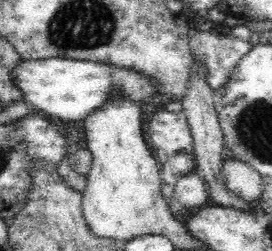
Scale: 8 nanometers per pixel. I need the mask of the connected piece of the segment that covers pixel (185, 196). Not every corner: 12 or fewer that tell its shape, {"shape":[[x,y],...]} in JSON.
{"shape":[[189,170],[168,199],[177,221],[210,202],[208,184]]}

